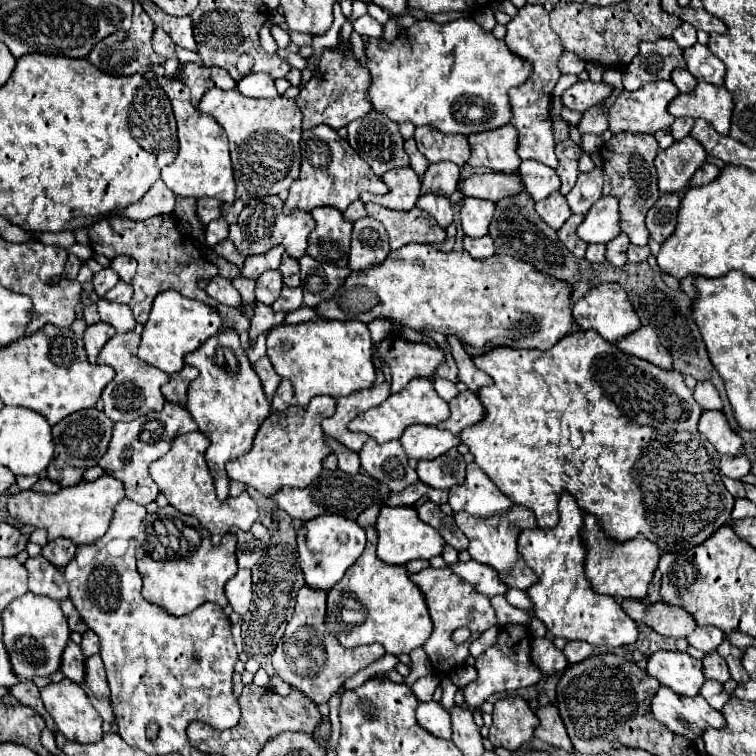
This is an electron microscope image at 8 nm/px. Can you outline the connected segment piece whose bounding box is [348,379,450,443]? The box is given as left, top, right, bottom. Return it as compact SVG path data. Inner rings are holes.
M412 379L404 391L390 395L382 405L372 407L364 413L360 413L356 419L350 421L350 431L362 431L370 435L376 443L386 443L392 439L400 439L404 429L410 425L438 425L446 421L450 415L448 403L438 397L438 393L432 387L430 379Z

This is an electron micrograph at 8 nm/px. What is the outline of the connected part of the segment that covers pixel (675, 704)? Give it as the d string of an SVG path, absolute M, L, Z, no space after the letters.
M664 685L652 697L650 709L660 723L690 741L700 737L706 727L720 729L724 725L722 713L708 707L704 697L680 697Z

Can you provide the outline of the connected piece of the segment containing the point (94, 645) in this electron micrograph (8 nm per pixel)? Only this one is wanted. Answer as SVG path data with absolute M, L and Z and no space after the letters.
M88 629L88 631L82 635L82 643L80 643L80 647L82 647L82 651L84 651L84 655L86 655L86 657L96 655L96 653L100 651L100 641L98 641L96 633Z

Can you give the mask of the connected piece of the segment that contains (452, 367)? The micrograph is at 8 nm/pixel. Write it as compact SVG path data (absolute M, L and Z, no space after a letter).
M445 354L445 357L446 363L438 367L438 371L436 371L436 375L434 375L434 377L444 377L444 379L450 379L452 383L458 383L458 367L456 367L456 363L454 363L452 355Z

